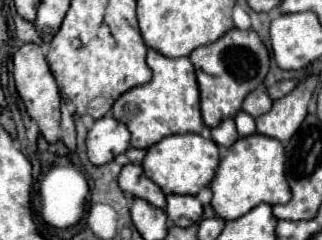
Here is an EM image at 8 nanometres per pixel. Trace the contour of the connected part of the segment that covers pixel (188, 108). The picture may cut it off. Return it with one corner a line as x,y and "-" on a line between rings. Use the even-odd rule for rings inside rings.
155,50
147,52
147,64
153,70
153,80
143,86
127,90
115,104
113,116
123,122
131,132
131,146
147,150
171,134
199,134
203,130
203,118
199,110
199,86
195,80
195,68
189,58
167,58

